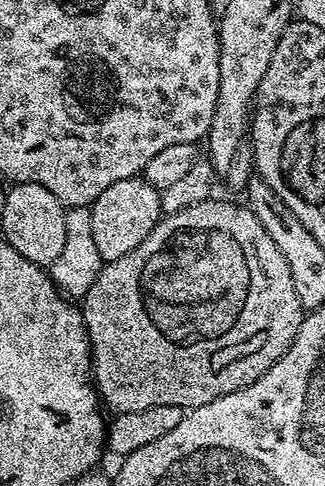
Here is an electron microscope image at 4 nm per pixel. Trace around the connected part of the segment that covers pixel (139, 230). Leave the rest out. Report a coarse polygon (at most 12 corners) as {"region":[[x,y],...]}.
{"region":[[119,179],[90,208],[104,263],[126,257],[161,219],[160,192]]}

